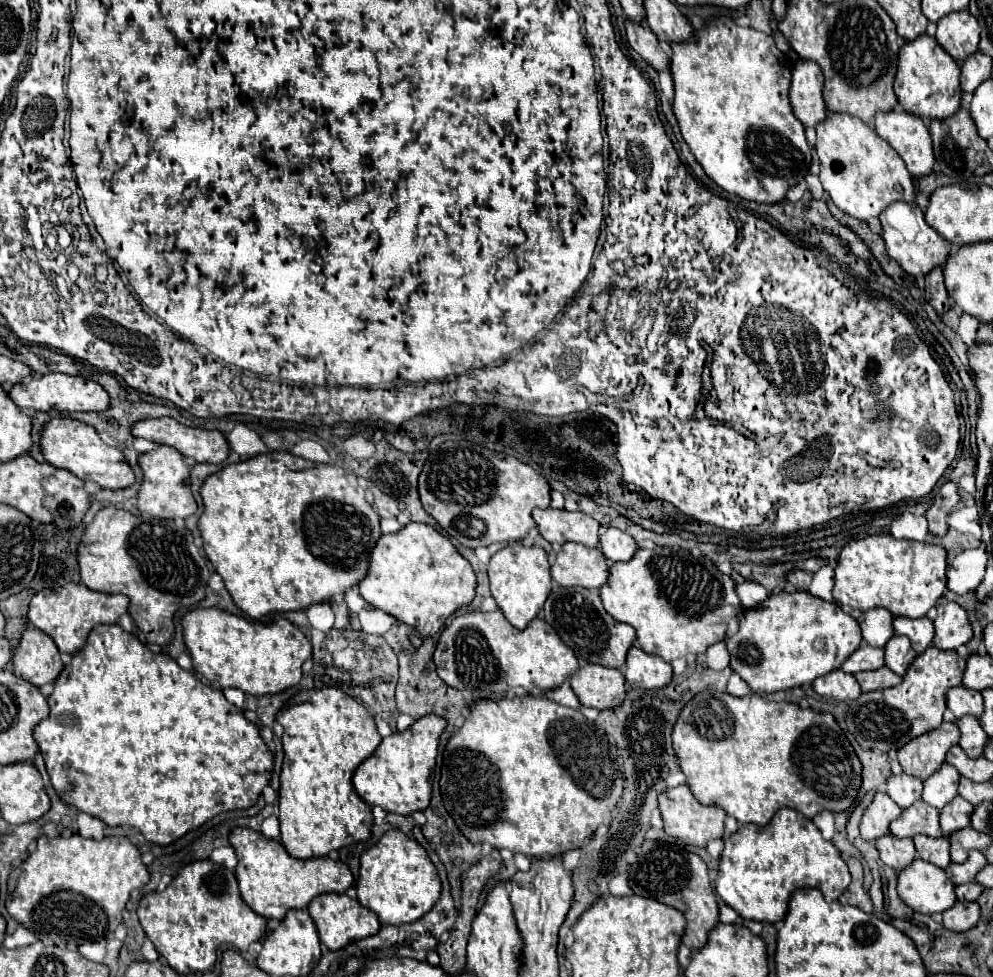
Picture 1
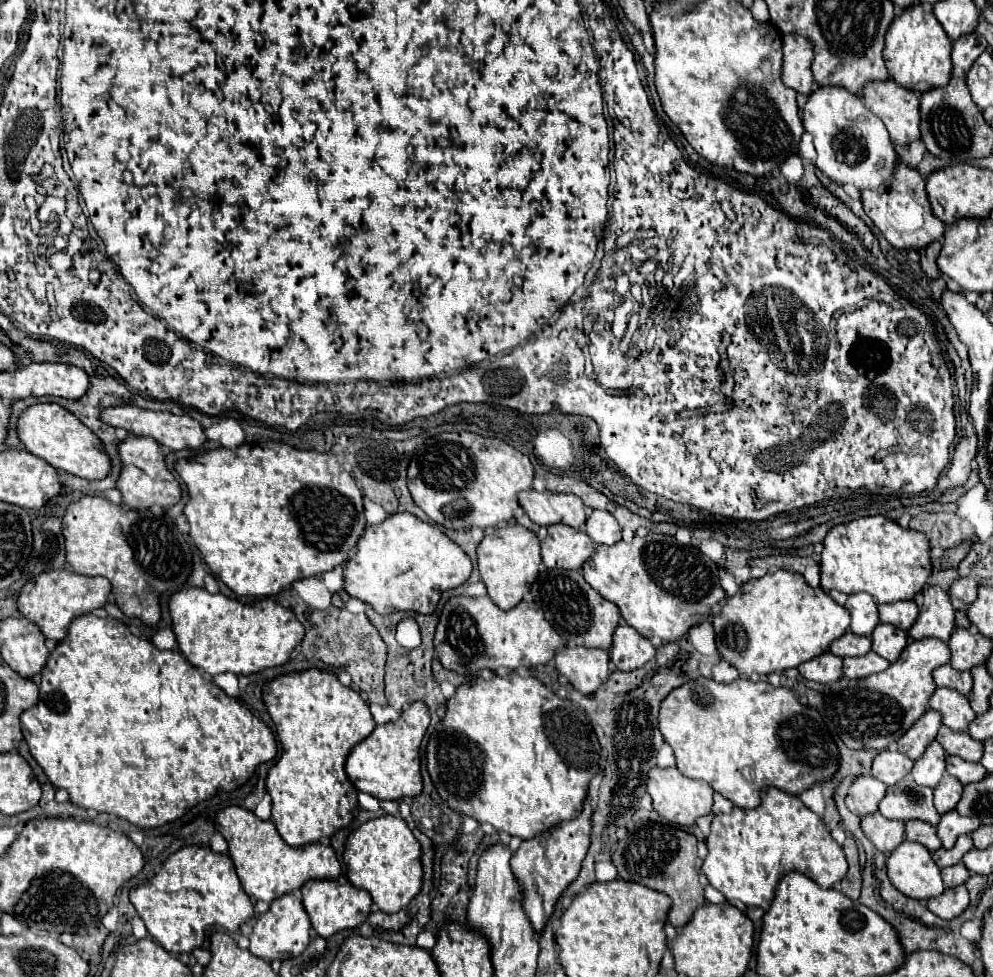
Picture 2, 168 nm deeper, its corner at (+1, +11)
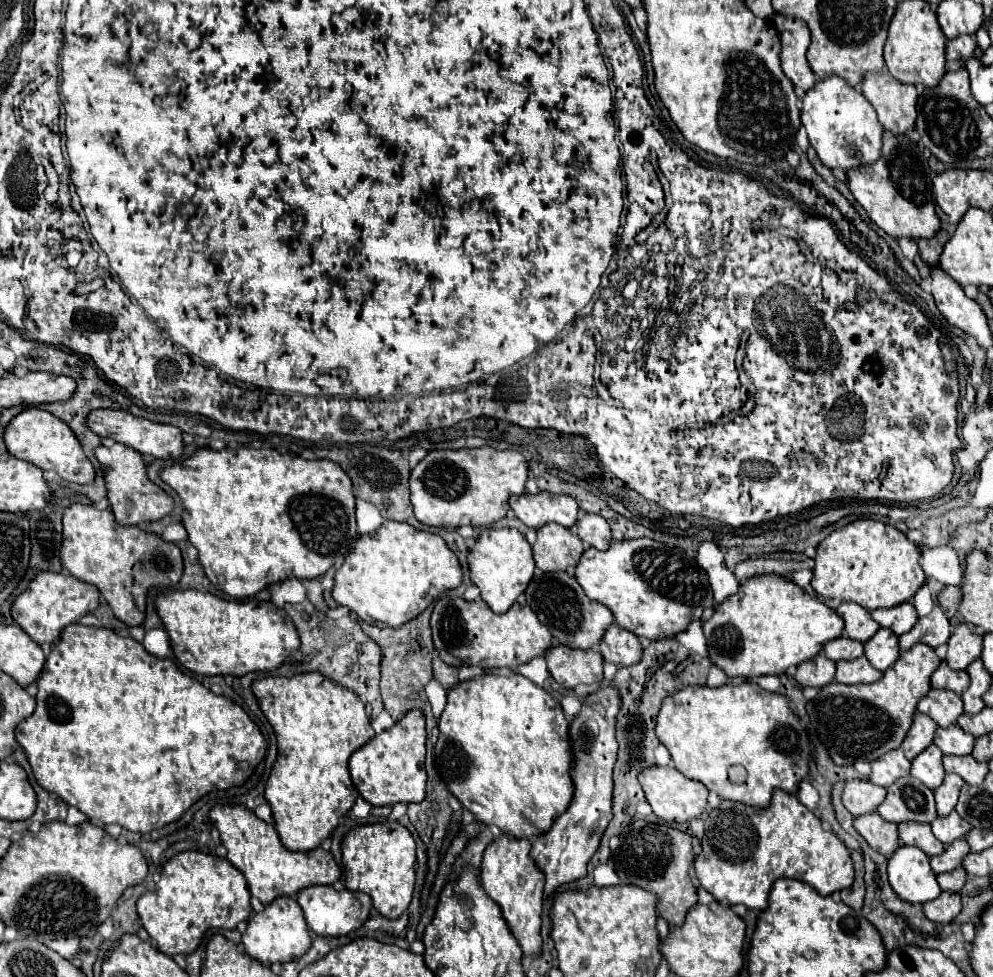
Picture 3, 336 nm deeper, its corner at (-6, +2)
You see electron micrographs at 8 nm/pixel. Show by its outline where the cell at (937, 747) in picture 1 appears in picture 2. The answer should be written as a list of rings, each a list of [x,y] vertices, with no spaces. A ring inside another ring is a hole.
[[[930,709],[926,715],[922,715],[900,739],[898,739],[898,751],[910,757],[912,761],[920,759],[924,755],[926,747],[936,739],[938,729],[942,727],[942,715],[938,711]]]

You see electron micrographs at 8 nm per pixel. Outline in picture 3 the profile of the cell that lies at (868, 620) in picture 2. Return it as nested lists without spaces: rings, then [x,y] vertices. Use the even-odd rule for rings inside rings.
[[[841,602],[839,608],[835,610],[843,622],[845,622],[845,634],[853,640],[859,640],[859,642],[867,642],[877,630],[877,622],[871,618],[869,610],[865,610],[863,606],[859,604],[853,604],[853,602]]]

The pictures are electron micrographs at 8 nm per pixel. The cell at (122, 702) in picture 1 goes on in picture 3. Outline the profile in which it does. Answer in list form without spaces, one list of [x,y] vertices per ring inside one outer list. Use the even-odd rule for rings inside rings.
[[[71,624],[69,628],[65,628],[65,632],[61,632],[61,640],[51,648],[51,654],[45,660],[45,666],[37,678],[37,690],[39,692],[35,696],[37,700],[35,712],[15,728],[17,744],[23,748],[31,764],[31,770],[35,774],[35,780],[41,788],[45,788],[51,794],[57,794],[69,806],[79,808],[89,820],[97,820],[101,824],[119,824],[133,832],[151,832],[169,822],[175,822],[201,796],[213,792],[213,788],[227,790],[231,786],[243,784],[251,776],[255,766],[263,760],[267,750],[259,728],[255,726],[255,722],[251,722],[251,718],[245,714],[241,706],[229,702],[225,696],[217,696],[209,692],[201,682],[181,672],[181,668],[173,660],[153,656],[143,648],[143,644],[135,642],[129,636],[121,638],[109,628],[93,628],[81,624]]]

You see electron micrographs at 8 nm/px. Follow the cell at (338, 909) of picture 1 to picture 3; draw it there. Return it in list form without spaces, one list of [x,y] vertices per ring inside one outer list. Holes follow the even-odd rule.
[[[307,886],[305,890],[297,892],[297,902],[303,908],[307,926],[319,936],[341,936],[351,930],[357,930],[365,924],[371,910],[371,898],[363,892],[351,890],[335,890],[333,886]]]

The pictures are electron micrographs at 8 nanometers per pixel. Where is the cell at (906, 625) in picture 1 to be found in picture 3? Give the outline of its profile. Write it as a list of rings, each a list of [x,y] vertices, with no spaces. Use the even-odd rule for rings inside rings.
[[[903,602],[895,608],[881,608],[881,610],[873,610],[871,618],[883,626],[893,630],[897,636],[909,632],[913,628],[913,624],[917,622],[917,612],[913,608],[911,602]]]

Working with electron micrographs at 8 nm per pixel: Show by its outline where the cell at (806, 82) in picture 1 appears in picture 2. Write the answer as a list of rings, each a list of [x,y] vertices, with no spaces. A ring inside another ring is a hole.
[[[786,35],[782,83],[786,83],[786,87],[794,89],[796,93],[808,97],[814,91],[814,77],[810,71],[812,61],[814,61],[812,43],[800,35]]]

